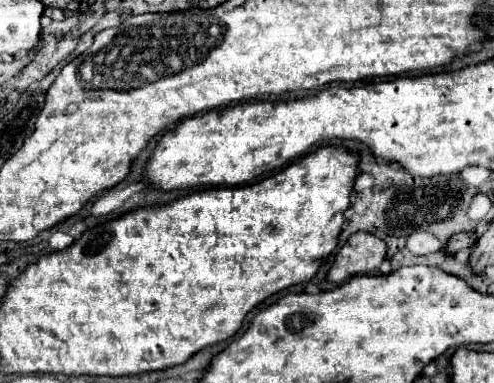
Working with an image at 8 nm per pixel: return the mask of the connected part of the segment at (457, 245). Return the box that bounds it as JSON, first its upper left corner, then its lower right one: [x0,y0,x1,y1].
[445,233,475,255]

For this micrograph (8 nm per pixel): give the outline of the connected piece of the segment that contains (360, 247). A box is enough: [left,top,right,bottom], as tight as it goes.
[327,231,387,283]

